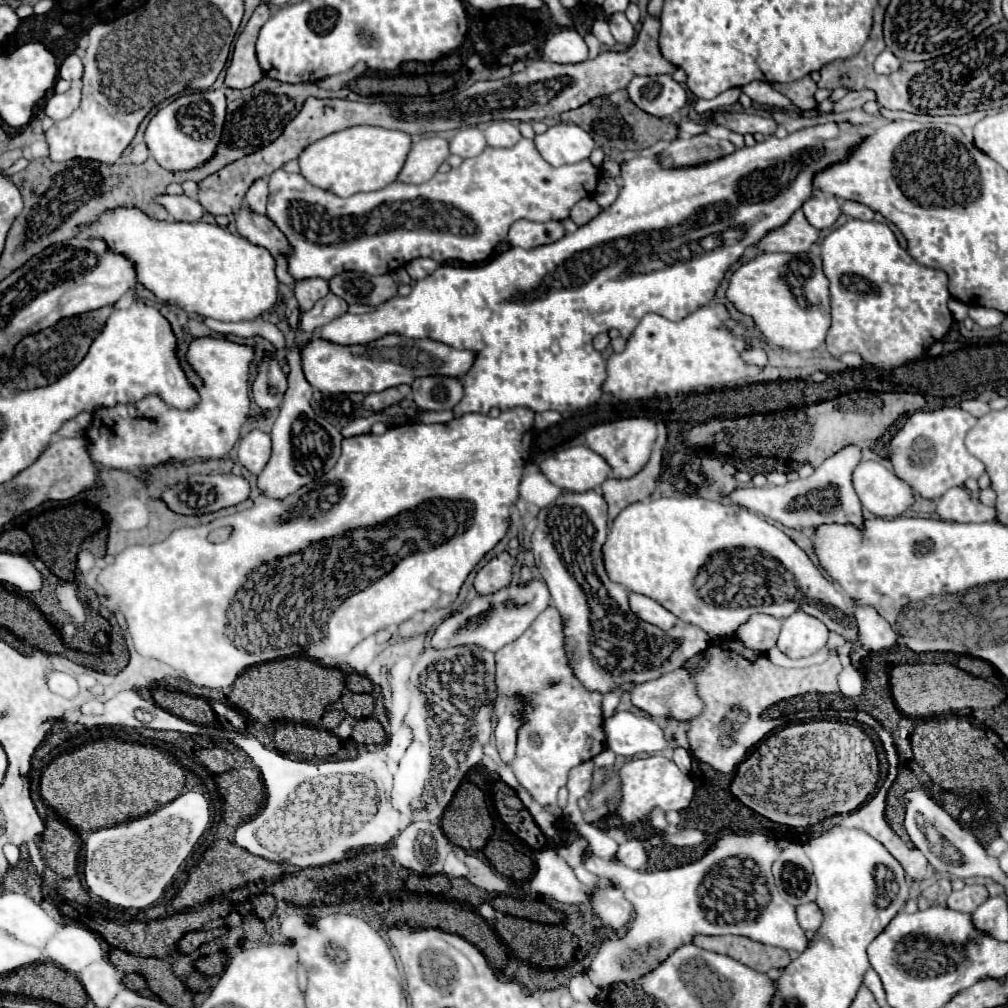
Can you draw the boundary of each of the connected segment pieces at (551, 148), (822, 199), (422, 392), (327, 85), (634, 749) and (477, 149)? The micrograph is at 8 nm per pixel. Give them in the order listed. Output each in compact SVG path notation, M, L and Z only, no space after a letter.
M554 124L534 138L538 152L552 166L576 164L590 158L596 148L592 136L576 124Z
M816 194L816 196L810 196L804 206L802 206L804 214L806 214L806 220L822 230L822 228L830 228L838 216L842 214L840 210L840 202L836 196L828 196L828 194Z
M444 376L416 378L412 392L416 406L422 410L452 410L464 394L460 380Z
M362 64L360 66L356 66L356 68L352 68L352 70L348 70L348 72L342 72L342 74L334 74L334 76L328 76L328 78L322 78L322 80L316 80L314 84L316 86L322 86L324 90L340 90L340 88L344 88L350 80L354 80L354 78L358 78L360 74L362 74Z
M614 712L604 720L604 732L608 748L624 758L660 752L668 746L662 728L652 718L632 712Z
M474 126L460 128L458 134L450 142L450 152L458 154L462 158L474 158L474 156L482 154L484 148L486 148L484 132L478 130L478 128L474 128Z

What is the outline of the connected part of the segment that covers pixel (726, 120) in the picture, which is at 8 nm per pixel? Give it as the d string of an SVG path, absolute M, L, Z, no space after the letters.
M726 112L726 114L714 114L712 116L716 124L738 132L738 134L774 134L778 124L772 118L762 118L762 116L750 116L750 114L740 114L740 112Z

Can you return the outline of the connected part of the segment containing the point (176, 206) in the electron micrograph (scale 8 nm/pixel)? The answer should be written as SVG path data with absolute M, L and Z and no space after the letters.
M164 194L164 196L158 196L156 200L172 214L174 220L196 222L206 212L198 200L192 200L186 194L182 194L182 196L168 196L168 194Z

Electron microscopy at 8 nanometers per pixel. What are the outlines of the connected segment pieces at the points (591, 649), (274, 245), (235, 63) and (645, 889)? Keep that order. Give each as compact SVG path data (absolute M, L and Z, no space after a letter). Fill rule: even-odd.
M588 490L582 494L562 494L550 506L542 508L538 514L538 526L532 534L532 552L536 558L536 568L540 570L542 578L546 580L552 602L560 616L564 618L564 636L566 636L566 650L568 660L574 668L578 680L596 692L610 692L616 684L622 682L648 682L660 678L662 674L678 670L688 658L708 648L708 634L694 626L694 624L676 624L670 630L660 630L648 622L642 622L628 606L626 588L612 582L606 576L604 560L602 560L602 546L608 536L608 506L602 494Z
M246 206L240 208L240 212L234 218L238 232L248 238L252 244L266 248L272 256L278 254L288 254L290 252L290 244L286 242L284 234L272 224L272 220L268 216L258 216L254 212L250 212Z
M260 4L252 18L248 20L248 24L244 26L242 34L236 40L234 46L234 54L230 60L230 66L226 70L226 78L224 78L224 86L226 88L250 88L254 82L258 82L264 72L256 60L256 52L254 52L254 44L258 38L258 32L262 28L262 24L270 18L270 10L266 4Z
M752 832L724 834L702 858L678 868L638 872L622 864L612 866L612 882L624 890L626 900L638 906L638 910L624 938L602 942L588 972L590 980L596 986L620 980L634 982L644 970L658 966L656 958L666 958L678 946L692 942L696 934L740 934L784 950L806 950L808 938L796 922L794 906L774 886L770 866L776 858L778 848L774 840ZM748 860L752 860L752 868L748 868Z

